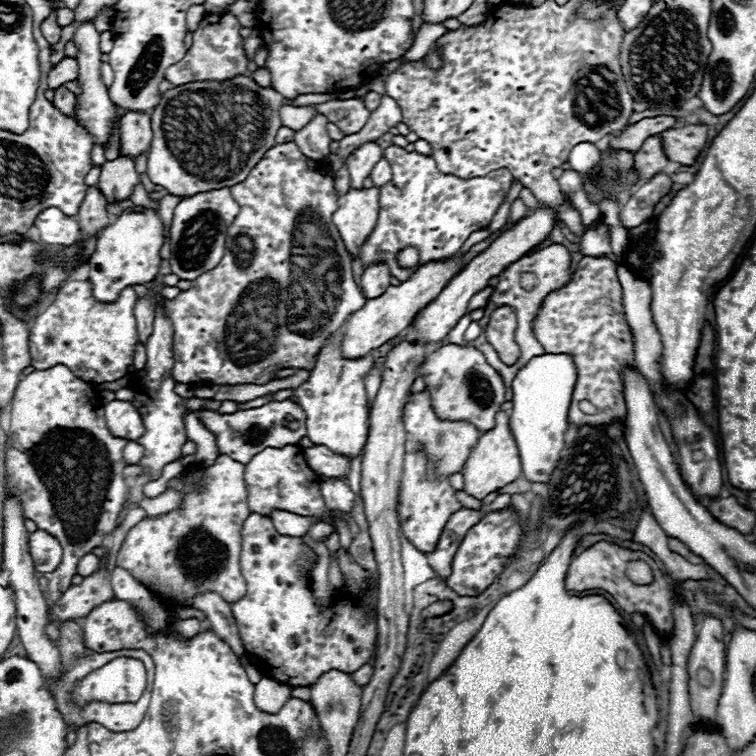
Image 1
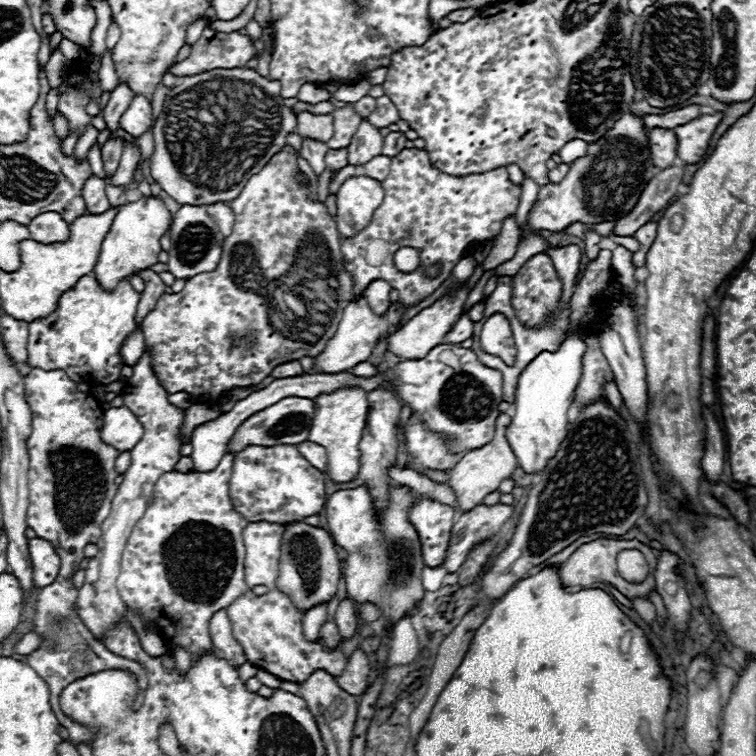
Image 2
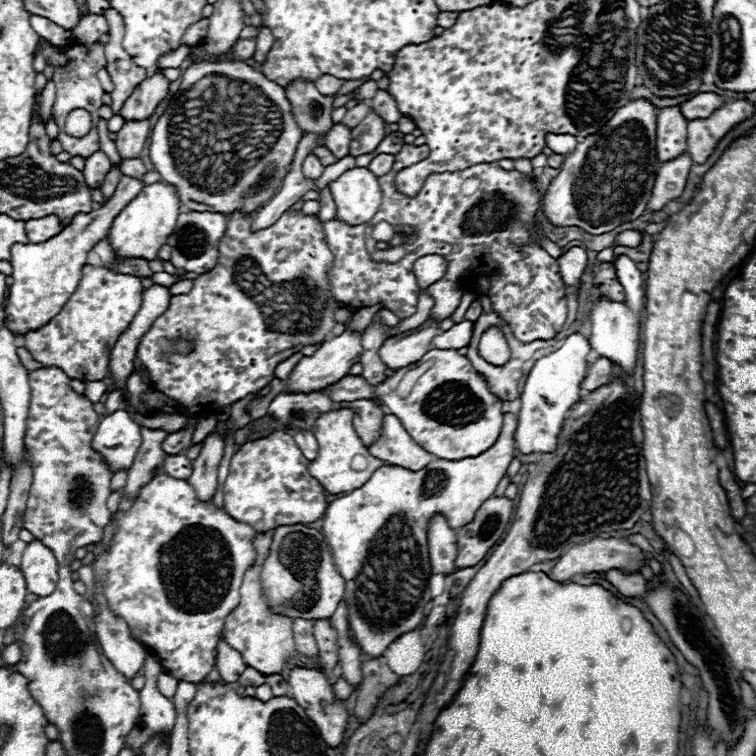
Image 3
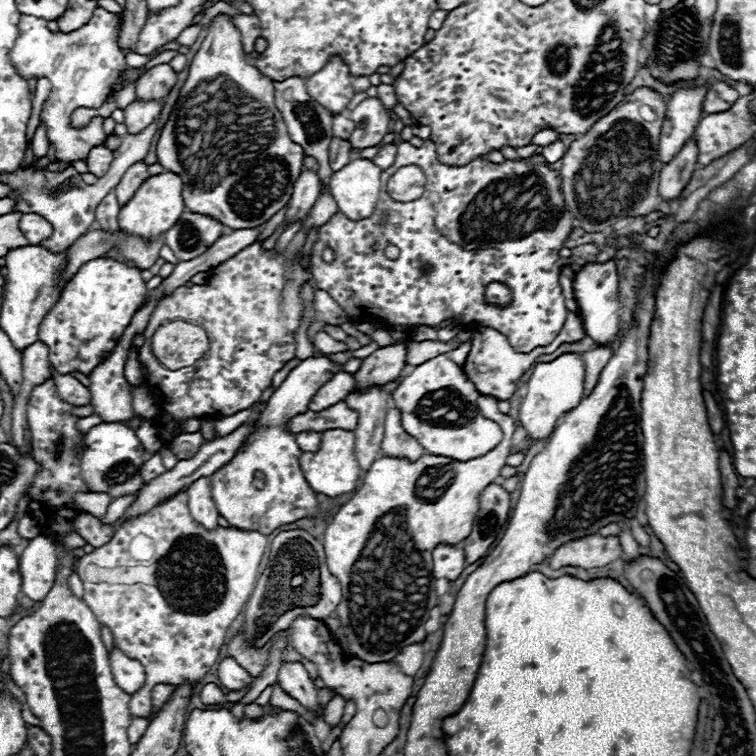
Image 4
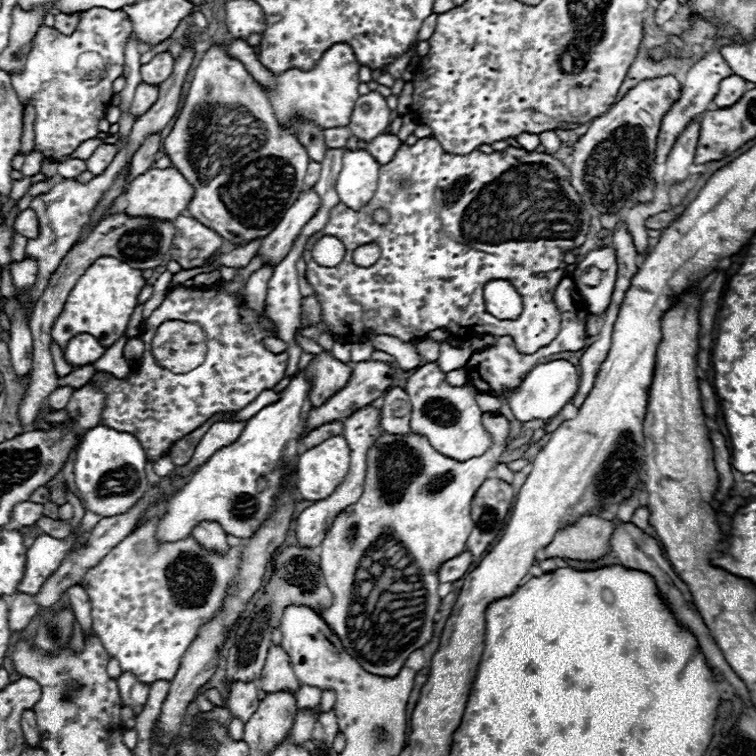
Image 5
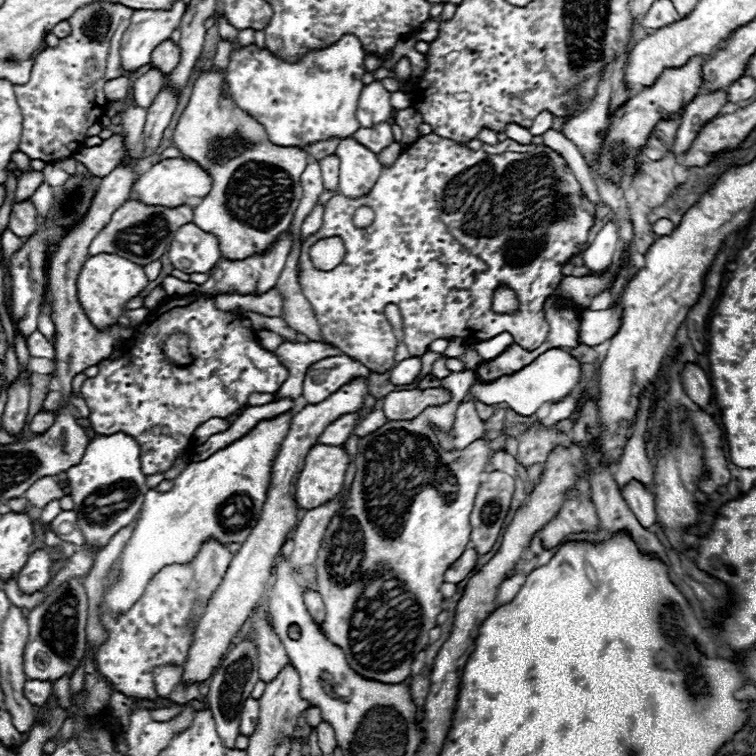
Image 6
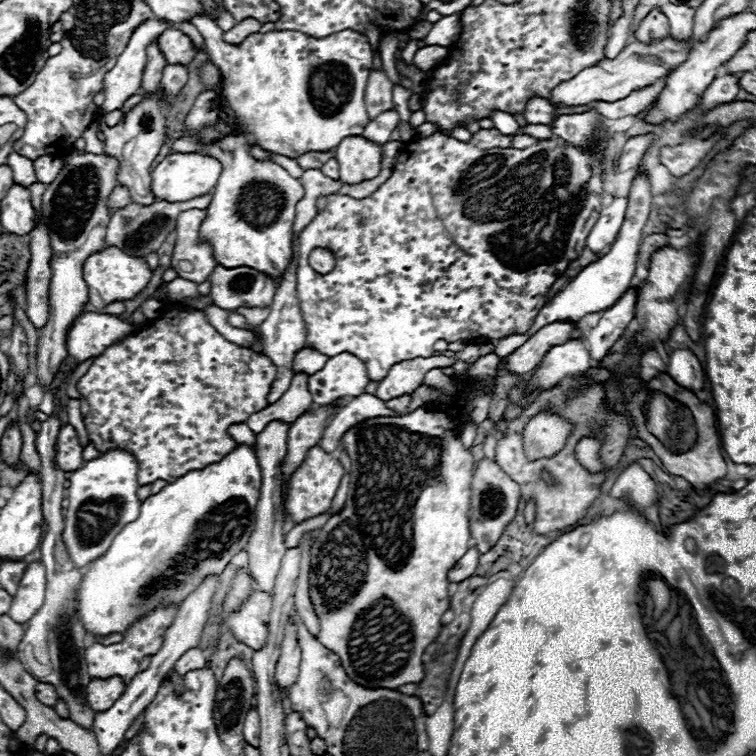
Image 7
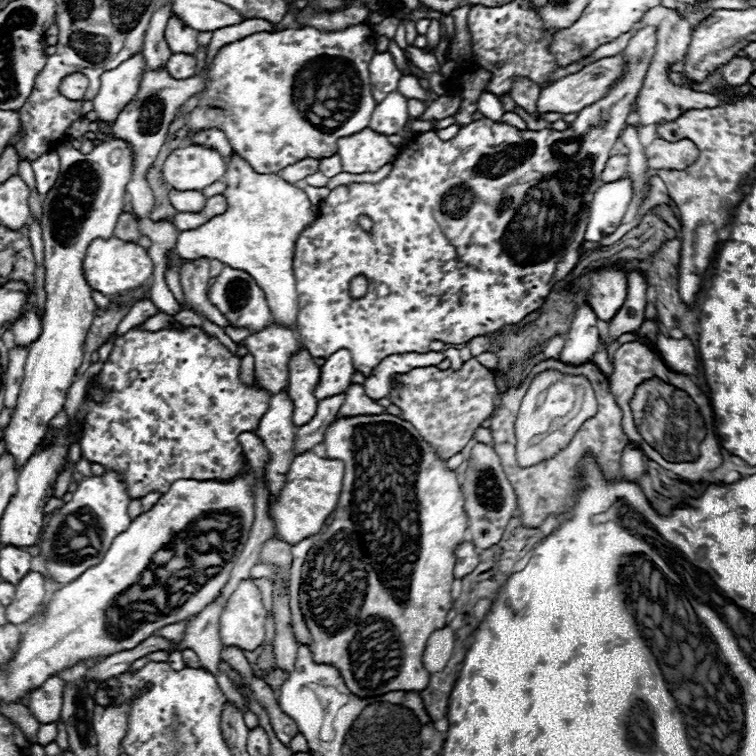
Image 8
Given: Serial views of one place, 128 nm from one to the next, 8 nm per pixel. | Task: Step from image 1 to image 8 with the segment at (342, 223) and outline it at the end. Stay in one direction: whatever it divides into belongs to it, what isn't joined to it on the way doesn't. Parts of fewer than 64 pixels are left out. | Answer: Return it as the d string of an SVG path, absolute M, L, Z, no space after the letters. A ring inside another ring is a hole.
M364 128L352 136L338 140L338 152L342 160L342 170L350 174L376 172L384 164L392 162L398 154L398 148L388 142L388 136Z

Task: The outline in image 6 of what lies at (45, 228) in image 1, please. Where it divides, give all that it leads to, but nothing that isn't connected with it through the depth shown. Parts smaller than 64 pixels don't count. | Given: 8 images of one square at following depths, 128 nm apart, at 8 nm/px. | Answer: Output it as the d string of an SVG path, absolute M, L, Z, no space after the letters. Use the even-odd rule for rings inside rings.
M30 200L14 204L8 226L10 226L10 230L16 236L30 236L30 234L34 234L36 228L38 228L38 212L36 212L34 204Z

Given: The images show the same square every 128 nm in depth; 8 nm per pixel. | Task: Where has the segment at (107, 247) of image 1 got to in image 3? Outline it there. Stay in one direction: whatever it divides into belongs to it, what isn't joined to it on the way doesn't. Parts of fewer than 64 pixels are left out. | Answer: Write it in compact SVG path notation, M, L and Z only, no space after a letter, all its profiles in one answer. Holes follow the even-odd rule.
M166 182L144 186L142 192L112 222L108 242L110 242L116 258L118 260L144 258L148 262L156 260L160 246L174 232L178 214L180 214L180 202L178 202L178 196L172 186L168 186Z

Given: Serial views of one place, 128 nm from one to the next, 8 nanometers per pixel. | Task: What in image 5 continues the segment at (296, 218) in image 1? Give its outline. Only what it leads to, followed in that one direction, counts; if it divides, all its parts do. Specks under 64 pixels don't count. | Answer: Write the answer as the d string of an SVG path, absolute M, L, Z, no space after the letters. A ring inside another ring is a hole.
M180 286L168 292L164 302L144 324L144 334L140 338L146 348L140 360L140 368L130 374L130 380L112 380L108 388L108 374L94 374L92 380L102 382L106 392L102 424L120 428L122 432L132 432L140 440L140 444L144 444L144 452L148 452L148 458L158 460L160 456L168 454L170 446L178 438L202 426L212 414L242 410L244 406L254 402L260 392L278 384L284 378L284 370L288 364L286 352L274 354L264 346L264 340L276 336L276 332L262 328L262 318L268 318L268 314L254 314L254 310L244 302L244 292L228 294L224 286L206 290ZM164 320L188 320L204 328L208 354L198 368L186 374L174 374L156 362L150 352L150 344L156 328Z

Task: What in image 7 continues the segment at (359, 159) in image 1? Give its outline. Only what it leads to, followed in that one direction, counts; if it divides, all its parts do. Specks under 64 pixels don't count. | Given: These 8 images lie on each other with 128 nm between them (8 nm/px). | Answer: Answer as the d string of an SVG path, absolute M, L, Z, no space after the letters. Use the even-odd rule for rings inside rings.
M384 70L370 72L370 78L366 82L366 92L364 92L364 104L370 120L374 120L376 116L392 108L392 88L394 84L388 80Z

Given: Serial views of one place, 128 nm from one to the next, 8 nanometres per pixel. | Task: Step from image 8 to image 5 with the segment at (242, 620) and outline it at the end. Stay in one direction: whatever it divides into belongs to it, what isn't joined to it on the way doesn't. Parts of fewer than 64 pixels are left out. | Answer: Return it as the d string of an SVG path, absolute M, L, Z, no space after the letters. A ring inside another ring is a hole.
M274 644L270 646L266 666L262 670L262 680L258 682L258 686L264 692L280 692L280 690L298 692L300 682L292 670L290 656L280 646Z

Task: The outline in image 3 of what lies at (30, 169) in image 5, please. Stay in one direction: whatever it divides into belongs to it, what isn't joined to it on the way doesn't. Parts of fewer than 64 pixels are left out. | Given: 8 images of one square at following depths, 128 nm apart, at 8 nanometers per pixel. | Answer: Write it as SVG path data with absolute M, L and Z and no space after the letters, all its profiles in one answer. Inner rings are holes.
M48 80L46 86L44 86L44 90L42 90L42 116L44 116L44 120L48 120L48 116L50 116L50 112L52 112L54 94L56 94L54 80Z

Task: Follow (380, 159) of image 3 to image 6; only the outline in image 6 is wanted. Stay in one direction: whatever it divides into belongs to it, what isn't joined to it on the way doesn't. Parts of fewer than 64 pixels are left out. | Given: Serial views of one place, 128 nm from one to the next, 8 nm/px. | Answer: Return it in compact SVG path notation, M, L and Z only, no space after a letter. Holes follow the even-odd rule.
M388 122L380 124L380 128L360 128L352 134L352 138L360 144L364 144L368 150L372 150L374 154L380 154L384 148L388 148L394 142L392 136L392 128Z

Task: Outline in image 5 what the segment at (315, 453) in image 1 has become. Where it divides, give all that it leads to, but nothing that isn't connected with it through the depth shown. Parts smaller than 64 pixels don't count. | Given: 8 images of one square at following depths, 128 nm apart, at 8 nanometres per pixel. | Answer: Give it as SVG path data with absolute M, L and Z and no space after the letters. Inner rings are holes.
M330 422L330 424L322 424L322 426L310 430L300 442L302 442L306 448L314 448L316 444L324 442L328 436L336 436L336 434L342 434L342 432L344 432L342 422Z

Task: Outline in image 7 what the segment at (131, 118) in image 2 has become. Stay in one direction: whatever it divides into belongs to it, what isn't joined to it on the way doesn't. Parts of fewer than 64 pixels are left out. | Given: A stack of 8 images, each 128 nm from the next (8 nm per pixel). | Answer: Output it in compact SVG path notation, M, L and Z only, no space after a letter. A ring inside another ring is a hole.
M174 26L168 28L168 32L164 32L158 38L158 48L160 48L162 56L166 58L166 64L188 66L194 60L194 54L196 54L192 40L186 34L182 34L180 30L176 30Z

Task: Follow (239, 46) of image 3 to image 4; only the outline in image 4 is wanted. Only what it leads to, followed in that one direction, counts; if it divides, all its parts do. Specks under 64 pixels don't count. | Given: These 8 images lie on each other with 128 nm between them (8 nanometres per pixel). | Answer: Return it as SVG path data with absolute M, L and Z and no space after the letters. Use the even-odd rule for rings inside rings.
M238 14L238 16L234 16L234 20L242 34L244 52L246 54L254 52L254 42L256 42L256 38L260 38L260 20L256 16L246 16L246 14Z

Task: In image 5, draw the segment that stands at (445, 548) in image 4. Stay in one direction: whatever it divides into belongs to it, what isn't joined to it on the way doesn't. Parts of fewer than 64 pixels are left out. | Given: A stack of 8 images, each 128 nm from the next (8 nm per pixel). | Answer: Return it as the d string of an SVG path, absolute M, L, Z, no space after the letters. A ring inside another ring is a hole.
M462 552L450 560L446 560L440 568L438 568L438 580L440 582L454 582L454 580L460 580L468 566L472 564L472 554L470 552Z

